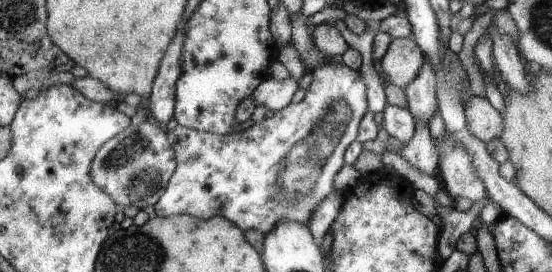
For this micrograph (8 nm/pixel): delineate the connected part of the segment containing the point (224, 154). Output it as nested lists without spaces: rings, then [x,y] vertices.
[[[331,57],[331,62],[319,66],[319,68],[313,68],[310,71],[313,75],[312,82],[309,88],[306,90],[304,98],[296,104],[289,104],[285,108],[275,112],[271,118],[264,118],[262,121],[257,121],[255,124],[243,130],[243,132],[234,132],[229,135],[218,135],[215,133],[199,132],[198,130],[191,130],[184,126],[178,125],[175,130],[167,130],[167,138],[171,148],[175,150],[175,160],[177,160],[177,170],[173,172],[173,176],[167,183],[166,190],[159,198],[157,204],[154,205],[156,216],[169,217],[174,215],[194,215],[195,218],[210,219],[214,216],[220,216],[226,219],[230,219],[235,226],[238,226],[244,233],[247,230],[259,230],[264,235],[267,232],[271,232],[279,222],[283,220],[295,220],[303,226],[309,226],[311,222],[311,216],[315,212],[315,208],[335,190],[335,176],[337,172],[343,168],[345,162],[345,154],[347,148],[357,138],[357,130],[359,130],[359,122],[365,114],[367,114],[368,102],[367,102],[367,85],[362,79],[360,72],[349,68],[345,62],[340,61],[337,58]]]

